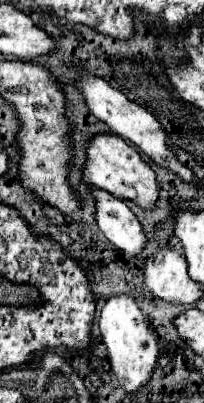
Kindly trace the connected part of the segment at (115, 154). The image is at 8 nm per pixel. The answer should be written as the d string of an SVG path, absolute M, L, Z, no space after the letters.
M93 134L85 142L85 166L83 166L83 182L103 188L119 198L129 198L137 202L141 208L151 208L159 196L159 184L155 180L155 172L141 160L139 152L131 148L125 140L115 134Z

